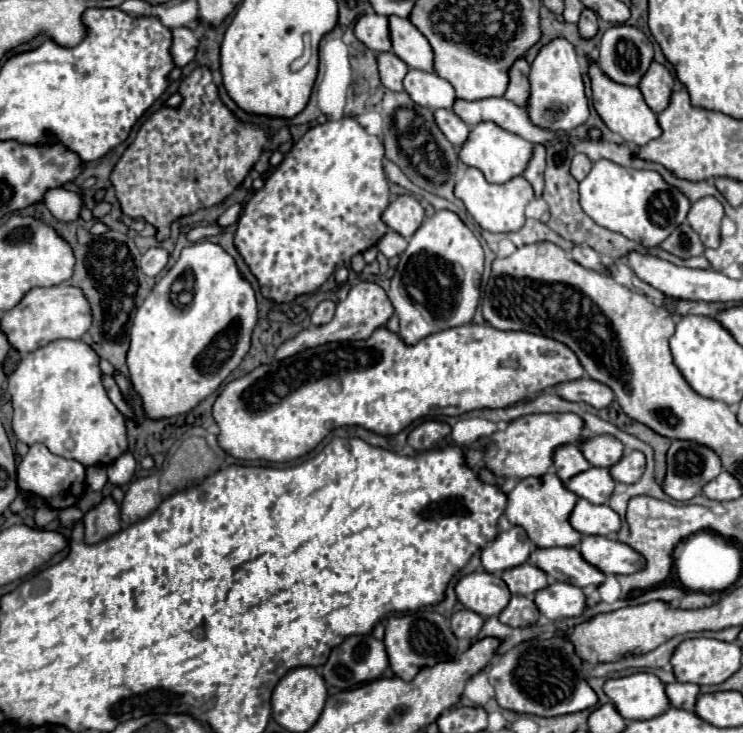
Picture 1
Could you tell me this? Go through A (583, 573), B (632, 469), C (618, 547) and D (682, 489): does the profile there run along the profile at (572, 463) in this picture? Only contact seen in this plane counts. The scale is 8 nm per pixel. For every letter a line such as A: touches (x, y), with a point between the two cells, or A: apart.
A: apart
B: apart
C: apart
D: apart

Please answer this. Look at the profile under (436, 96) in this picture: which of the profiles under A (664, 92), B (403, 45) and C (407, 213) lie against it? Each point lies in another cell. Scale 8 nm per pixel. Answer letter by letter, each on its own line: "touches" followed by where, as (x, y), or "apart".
A: apart
B: touches (421, 69)
C: apart

